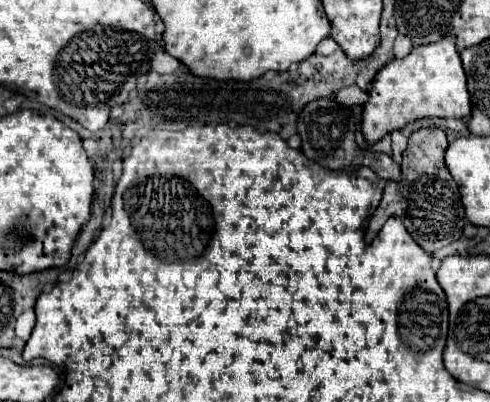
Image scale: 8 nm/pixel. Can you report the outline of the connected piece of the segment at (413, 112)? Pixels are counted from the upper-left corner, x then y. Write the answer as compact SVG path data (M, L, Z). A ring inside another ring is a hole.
M454 35L442 37L438 43L414 47L404 59L392 59L384 65L370 91L362 115L362 133L372 145L386 133L402 129L406 123L422 117L468 117L472 113L466 73L460 63Z

